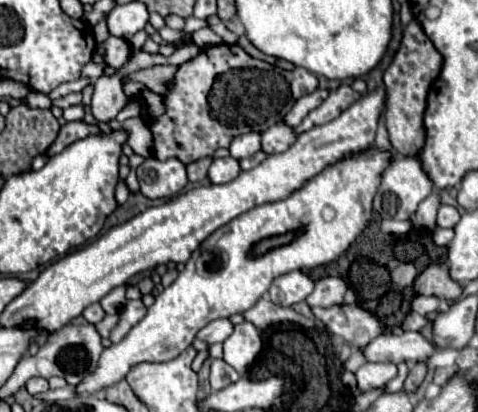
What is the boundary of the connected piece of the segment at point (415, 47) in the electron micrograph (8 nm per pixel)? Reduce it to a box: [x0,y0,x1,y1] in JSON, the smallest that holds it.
[383,19,443,157]

